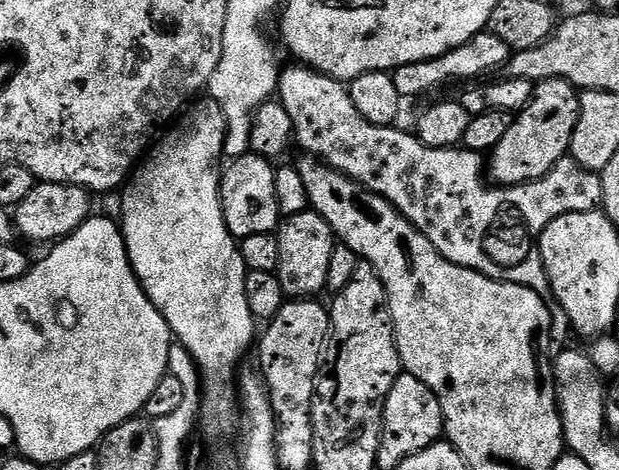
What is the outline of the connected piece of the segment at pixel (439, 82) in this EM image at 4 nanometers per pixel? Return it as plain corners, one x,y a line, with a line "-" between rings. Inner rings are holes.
489,29
477,35
472,41
468,41
464,45
460,45
456,49
452,49
448,53
444,53
435,59
428,61
416,61
412,65
404,65
398,67
392,73
394,76
394,84
396,85
396,93
400,93
403,100
418,99
421,95
430,95
433,91
438,91
441,87
446,87
449,83
466,83
478,81
481,75
486,75
489,71
501,72
509,63
511,57
511,49
508,45
504,45
504,41
500,41
500,37
496,37

